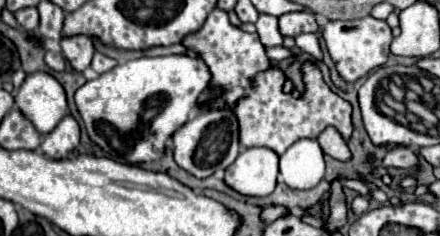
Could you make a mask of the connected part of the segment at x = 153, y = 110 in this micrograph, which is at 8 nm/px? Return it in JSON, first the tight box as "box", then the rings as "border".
{"box":[76,54,212,164],"border":[[[172,54],[172,56],[156,56],[156,58],[138,58],[126,64],[112,68],[110,72],[98,76],[96,80],[86,82],[76,92],[78,112],[84,120],[86,132],[92,142],[96,142],[110,158],[116,162],[140,164],[160,160],[166,148],[166,140],[188,120],[190,110],[196,106],[198,96],[210,86],[212,74],[202,58],[190,58],[188,54]]]}

